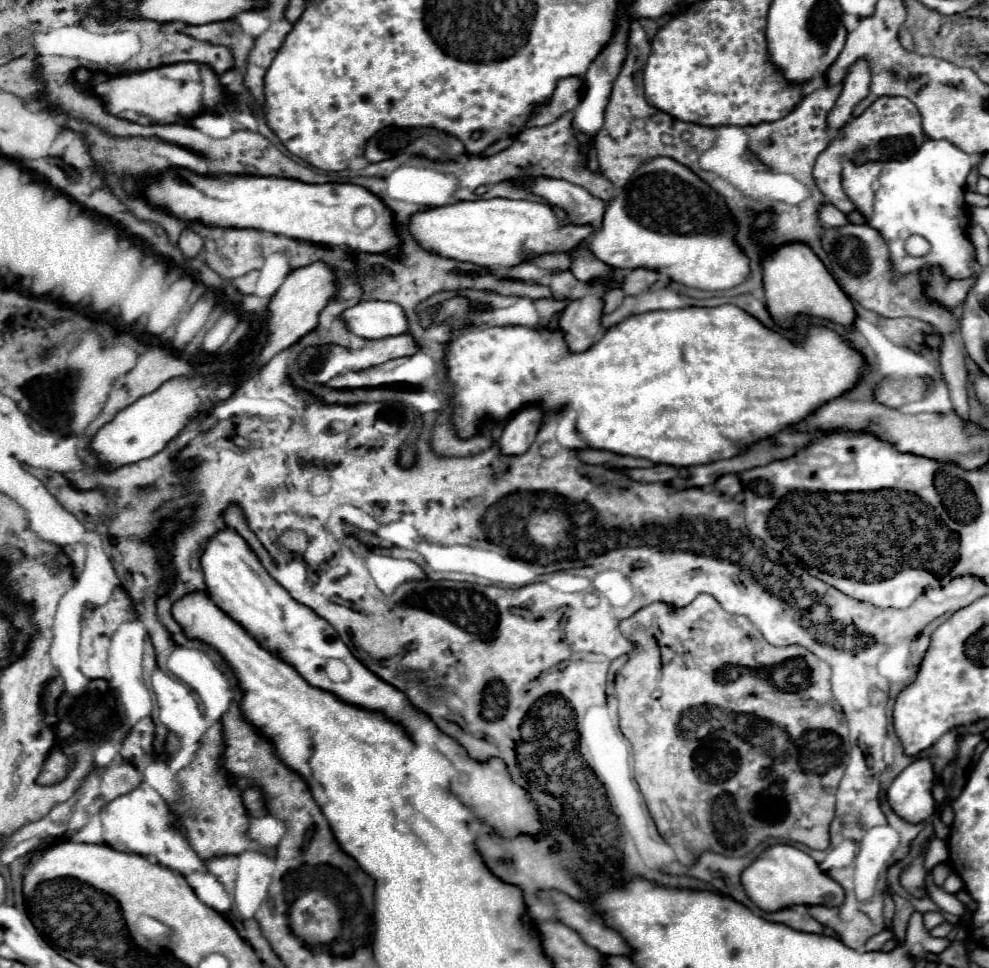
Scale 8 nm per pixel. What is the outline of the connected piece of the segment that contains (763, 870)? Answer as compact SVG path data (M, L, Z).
M775 844L765 848L761 856L755 858L743 870L741 884L745 888L747 898L761 910L769 910L769 912L777 912L793 904L839 906L845 898L843 888L835 880L831 880L825 872L821 872L811 856L807 856L805 852L789 844Z

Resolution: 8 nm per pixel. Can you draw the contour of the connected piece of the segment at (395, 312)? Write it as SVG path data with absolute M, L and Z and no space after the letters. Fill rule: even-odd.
M361 300L359 304L343 310L339 316L345 322L345 328L361 338L387 338L407 334L407 318L399 304L395 302L375 302Z

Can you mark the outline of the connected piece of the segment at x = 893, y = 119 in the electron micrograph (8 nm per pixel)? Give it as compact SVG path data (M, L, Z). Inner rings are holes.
M883 96L883 98L875 100L861 116L847 122L837 132L837 136L829 142L829 146L819 154L815 168L813 168L813 178L817 182L817 188L823 192L825 202L833 204L835 208L839 208L845 214L853 212L855 208L841 188L843 162L853 160L857 164L863 164L867 160L891 160L893 156L901 154L901 150L895 150L895 144L891 144L891 142L897 142L897 138L909 140L913 146L921 146L925 140L919 110L915 108L915 104L911 100L901 98L901 96Z

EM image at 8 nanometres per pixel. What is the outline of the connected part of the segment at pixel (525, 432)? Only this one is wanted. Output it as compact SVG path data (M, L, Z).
M525 406L519 410L509 424L503 428L503 434L497 442L499 450L505 456L519 456L529 450L535 440L535 434L543 422L543 412L537 406Z

